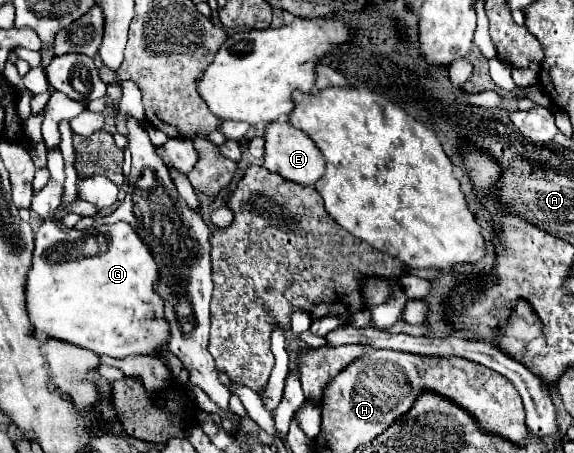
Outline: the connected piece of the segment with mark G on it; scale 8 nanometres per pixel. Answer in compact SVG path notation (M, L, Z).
M59 148L49 152L47 170L51 174L49 182L41 192L33 194L31 202L31 210L39 212L39 216L45 216L45 222L35 234L33 264L25 284L25 304L33 326L33 336L43 342L51 338L63 340L113 358L143 354L157 356L157 352L169 342L171 336L169 324L163 318L163 300L153 292L153 286L159 282L159 272L149 248L143 244L137 232L125 222L103 226L103 232L81 232L73 228L69 230L61 222L53 220L53 214L61 203L65 182L65 166Z

